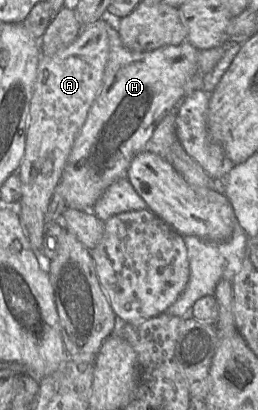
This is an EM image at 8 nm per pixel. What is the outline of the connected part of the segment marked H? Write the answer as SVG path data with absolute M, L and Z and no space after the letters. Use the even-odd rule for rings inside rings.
M111 20L108 26L109 55L101 90L88 111L56 186L69 208L91 211L111 184L127 178L133 158L146 150L156 126L181 102L200 52L187 40L148 52L131 51L123 45L115 21Z

